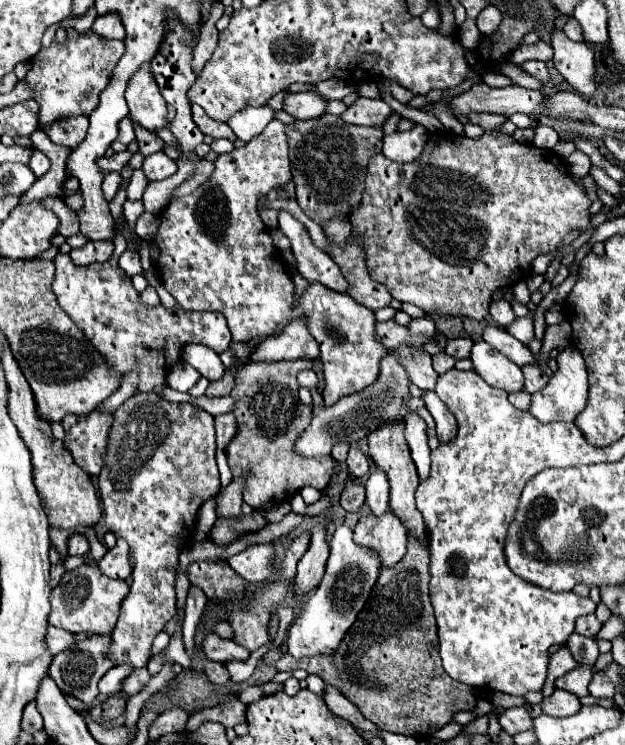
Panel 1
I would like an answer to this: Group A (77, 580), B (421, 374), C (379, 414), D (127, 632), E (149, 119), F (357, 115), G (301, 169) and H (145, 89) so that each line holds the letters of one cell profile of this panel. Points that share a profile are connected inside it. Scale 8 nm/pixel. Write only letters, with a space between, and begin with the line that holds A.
A
B
C
D
E H
F
G

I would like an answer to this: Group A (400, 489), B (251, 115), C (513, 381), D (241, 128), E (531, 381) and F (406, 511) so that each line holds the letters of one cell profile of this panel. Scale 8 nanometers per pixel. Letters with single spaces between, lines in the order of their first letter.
A F
B D
C
E

